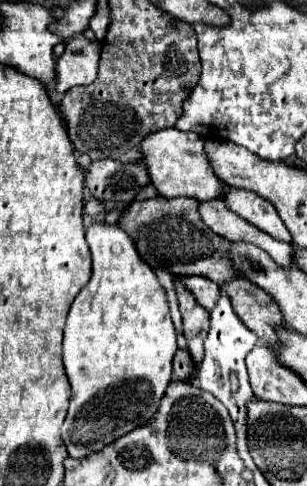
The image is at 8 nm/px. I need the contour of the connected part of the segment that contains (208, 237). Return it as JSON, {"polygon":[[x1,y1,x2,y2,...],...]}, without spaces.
{"polygon":[[155,196,151,200,143,200,143,202,131,202,121,212,117,226,131,236,143,262,147,262,153,270,157,270,161,266,167,272,181,276,183,286,195,296,195,300,203,308,211,310,217,304,217,298,221,294,217,284,223,284,223,280,237,278,239,274,235,272,229,258,225,256,225,252,229,248,229,240,217,236,215,232,211,232,211,228,207,228,203,224,197,206,199,206,199,202,191,200,191,198]]}

